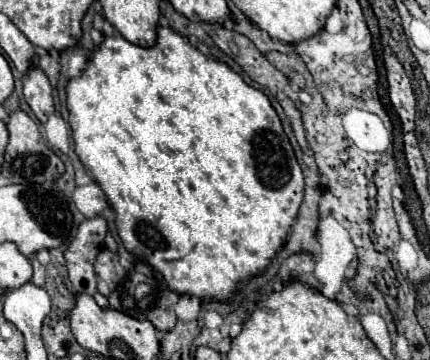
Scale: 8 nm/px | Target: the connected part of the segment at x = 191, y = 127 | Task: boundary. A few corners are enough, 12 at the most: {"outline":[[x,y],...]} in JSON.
{"outline":[[171,28],[69,80],[75,152],[169,290],[231,302],[303,172]]}

